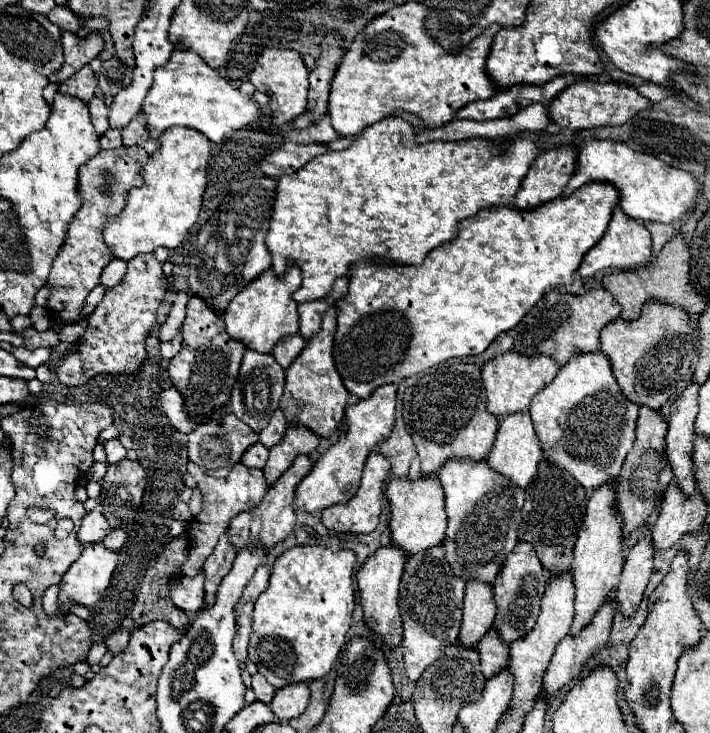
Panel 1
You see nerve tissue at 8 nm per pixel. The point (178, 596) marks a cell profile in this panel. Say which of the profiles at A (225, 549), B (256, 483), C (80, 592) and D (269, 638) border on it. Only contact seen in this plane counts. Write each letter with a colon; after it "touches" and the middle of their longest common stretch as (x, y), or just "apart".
A: touches (203, 588)
B: touches (192, 576)
C: apart
D: apart

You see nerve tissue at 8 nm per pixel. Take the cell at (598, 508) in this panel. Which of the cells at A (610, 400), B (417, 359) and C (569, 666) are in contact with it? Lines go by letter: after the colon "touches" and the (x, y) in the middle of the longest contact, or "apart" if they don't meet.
A: touches (603, 484)
B: apart
C: touches (590, 621)

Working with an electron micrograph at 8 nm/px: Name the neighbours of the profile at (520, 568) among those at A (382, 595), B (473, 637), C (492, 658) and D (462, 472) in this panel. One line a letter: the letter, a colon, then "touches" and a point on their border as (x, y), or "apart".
A: apart
B: touches (495, 605)
C: touches (499, 636)
D: touches (503, 562)

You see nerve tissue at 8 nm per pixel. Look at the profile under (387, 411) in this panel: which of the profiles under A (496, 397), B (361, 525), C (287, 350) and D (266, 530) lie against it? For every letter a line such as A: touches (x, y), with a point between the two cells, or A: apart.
A: apart
B: touches (357, 488)
C: apart
D: touches (298, 484)

